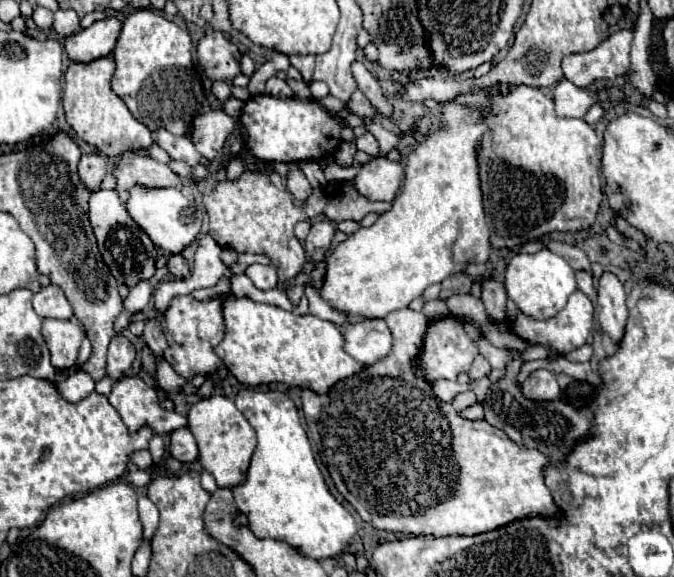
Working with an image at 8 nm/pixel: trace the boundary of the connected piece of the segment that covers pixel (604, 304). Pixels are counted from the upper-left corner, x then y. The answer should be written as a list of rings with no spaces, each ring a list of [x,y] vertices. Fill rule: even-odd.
[[[603,271],[597,283],[597,309],[599,325],[617,345],[623,337],[627,307],[625,307],[625,287],[617,275]]]

